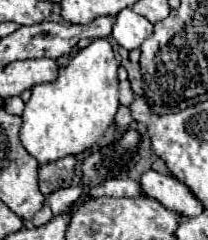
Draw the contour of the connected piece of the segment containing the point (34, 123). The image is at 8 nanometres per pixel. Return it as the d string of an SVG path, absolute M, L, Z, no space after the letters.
M95 39L89 47L81 49L69 65L61 67L55 81L31 89L31 99L25 103L21 115L23 125L19 139L39 165L47 165L49 161L67 155L79 155L95 145L95 141L107 131L119 107L117 67L111 43L107 39Z

